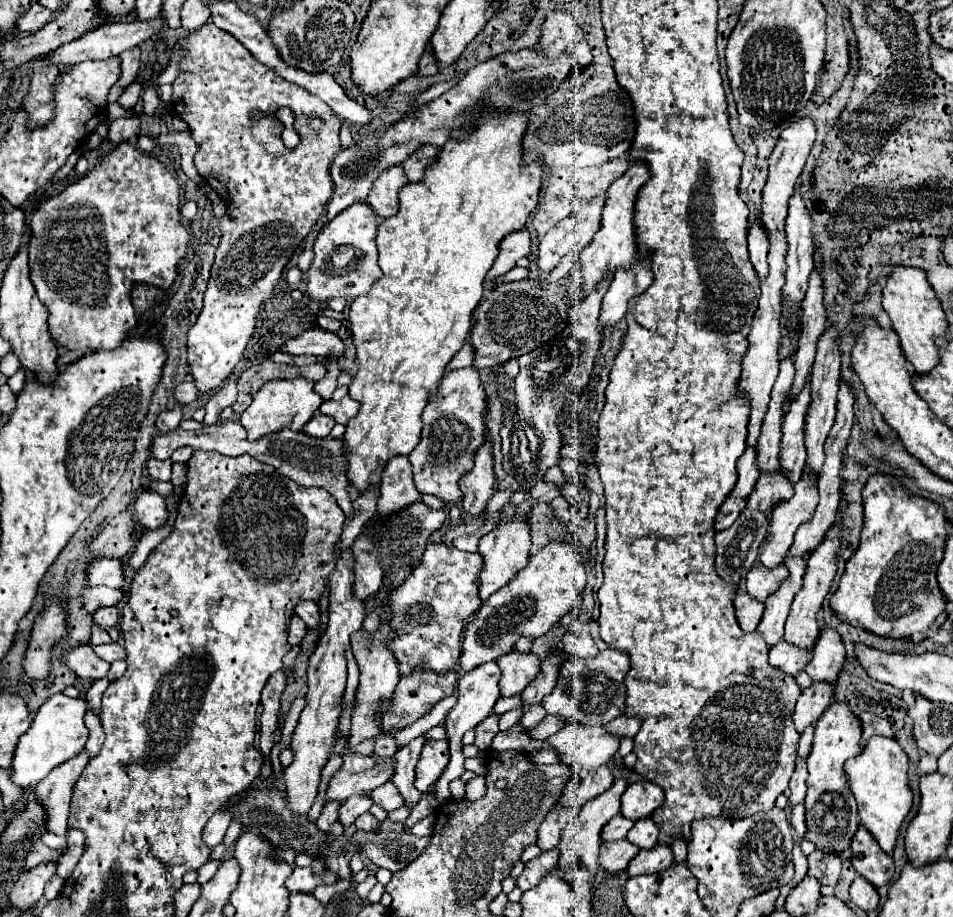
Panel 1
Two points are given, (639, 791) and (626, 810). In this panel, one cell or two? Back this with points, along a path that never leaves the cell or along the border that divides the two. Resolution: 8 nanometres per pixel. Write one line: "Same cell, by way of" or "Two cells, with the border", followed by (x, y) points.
Same cell, by way of (633, 801)

